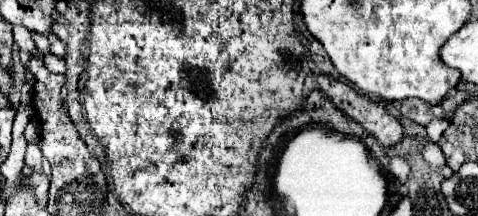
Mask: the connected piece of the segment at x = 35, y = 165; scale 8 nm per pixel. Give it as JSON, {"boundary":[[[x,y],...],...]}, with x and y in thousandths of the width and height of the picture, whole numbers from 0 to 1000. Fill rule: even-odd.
{"boundary":[[[63,662],[52,713],[52,759],[79,801],[90,796],[90,718],[77,662]]]}

